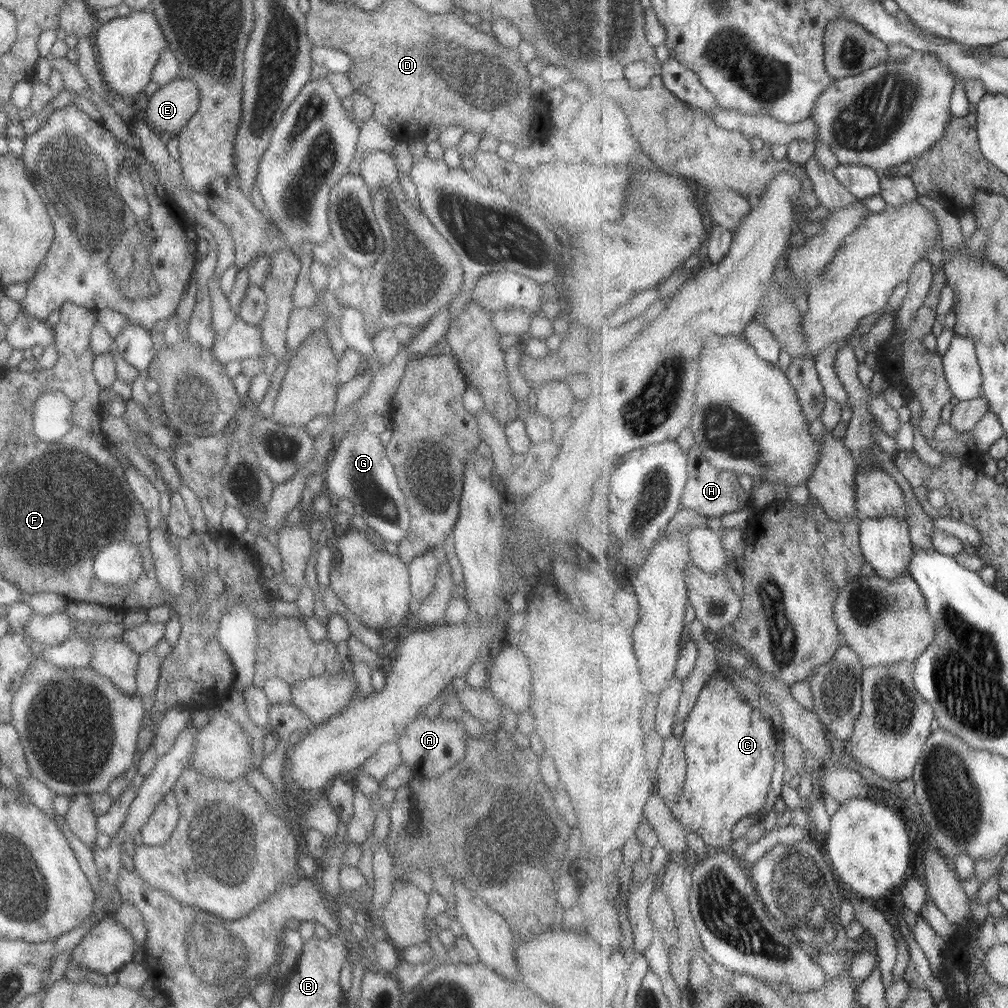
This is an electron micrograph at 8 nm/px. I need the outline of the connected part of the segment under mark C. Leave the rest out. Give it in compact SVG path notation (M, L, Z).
M716 675L711 679L707 686L701 691L700 697L697 699L696 707L691 711L691 714L683 722L683 742L686 759L688 762L688 771L685 784L683 785L680 797L669 806L672 816L683 825L687 832L695 833L704 840L704 843L713 847L713 850L726 851L730 850L733 846L733 830L735 830L735 824L745 818L745 816L751 816L751 814L757 814L765 802L767 802L767 796L769 796L769 788L771 788L771 778L773 778L773 770L775 770L775 752L777 752L777 734L775 734L775 728L769 719L765 719L765 714L759 712L753 708L751 704L748 704L745 699L741 698L741 694L737 691L737 688L731 684L729 678L724 679Z

